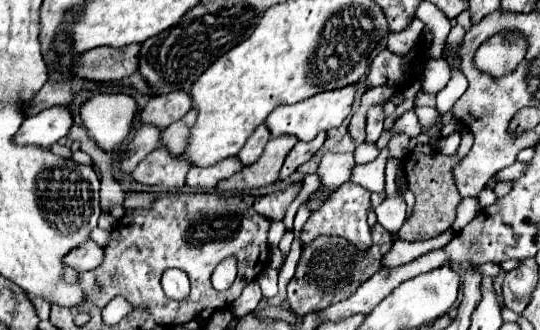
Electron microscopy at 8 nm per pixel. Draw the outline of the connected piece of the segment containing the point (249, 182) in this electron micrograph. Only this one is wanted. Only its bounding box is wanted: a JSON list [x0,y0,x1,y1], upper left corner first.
[218,140,298,192]

